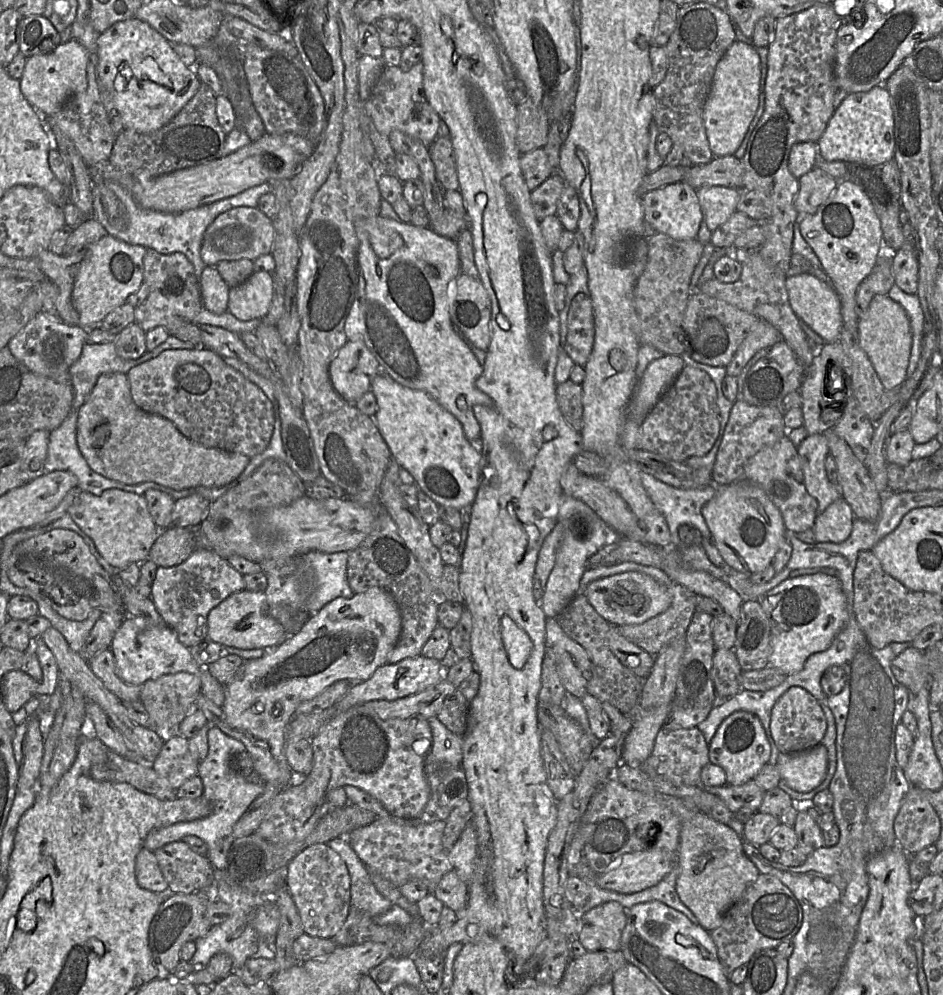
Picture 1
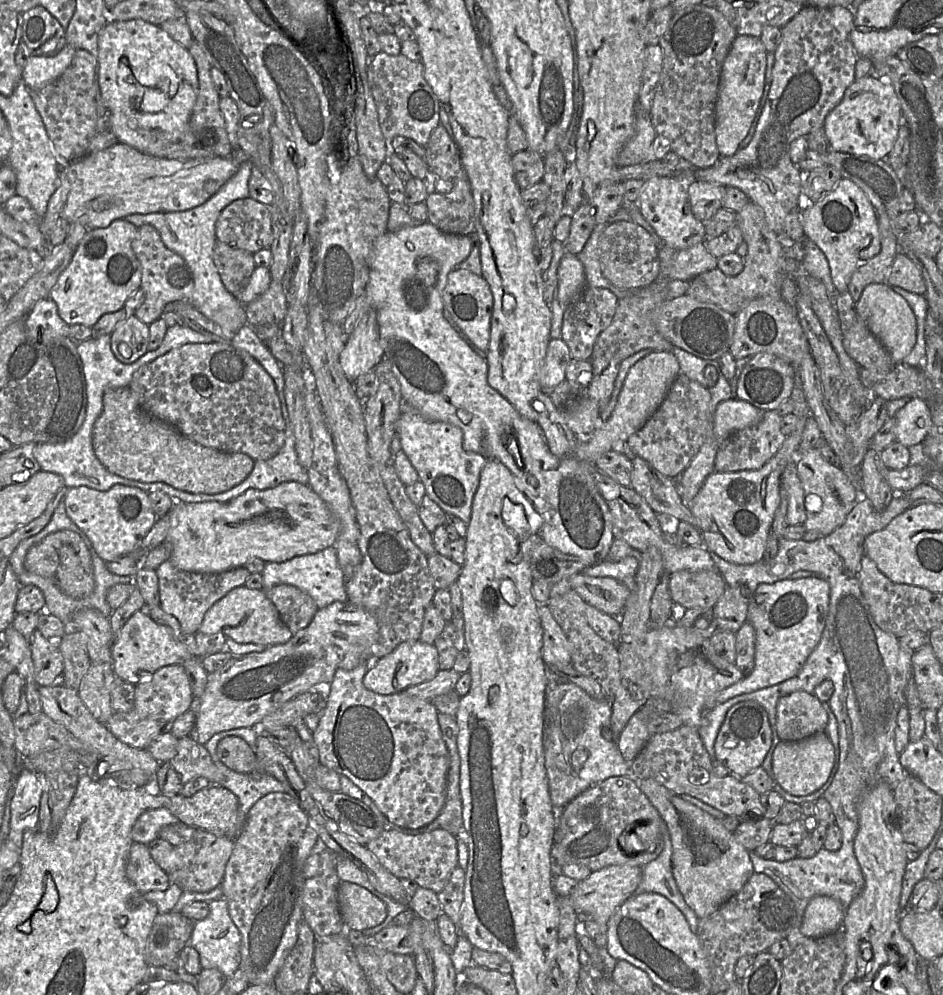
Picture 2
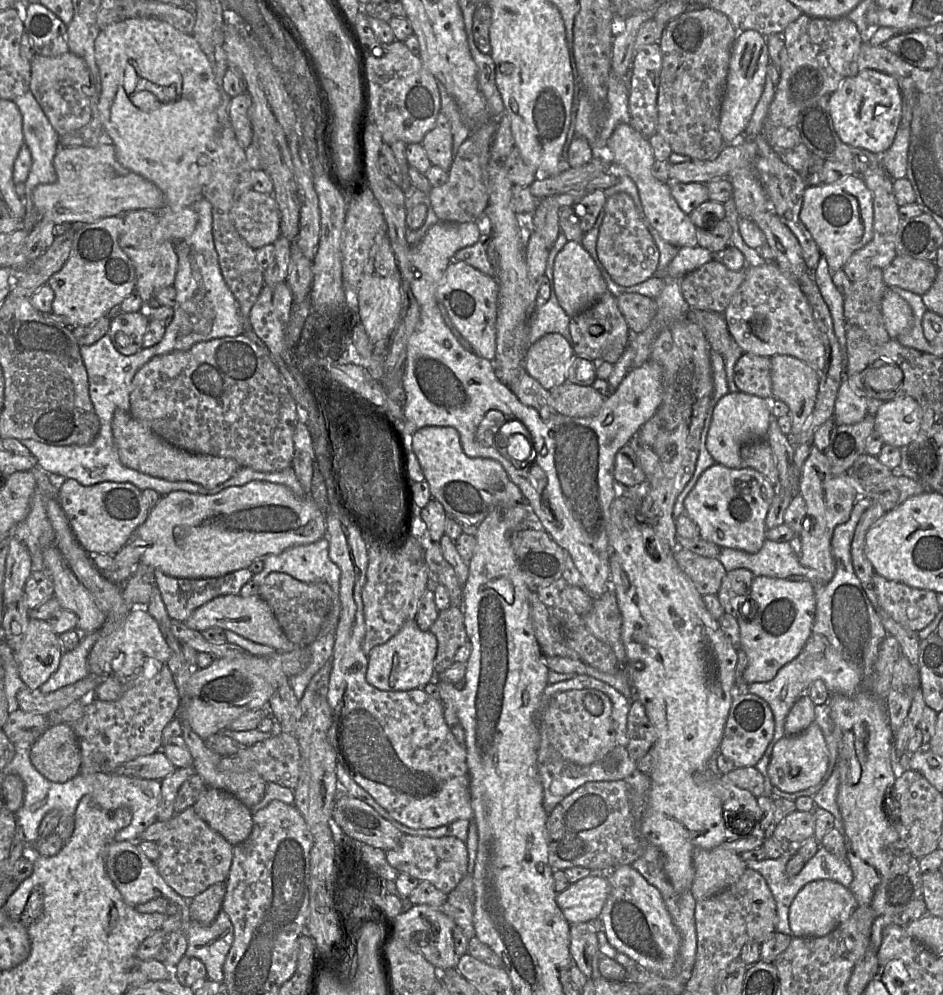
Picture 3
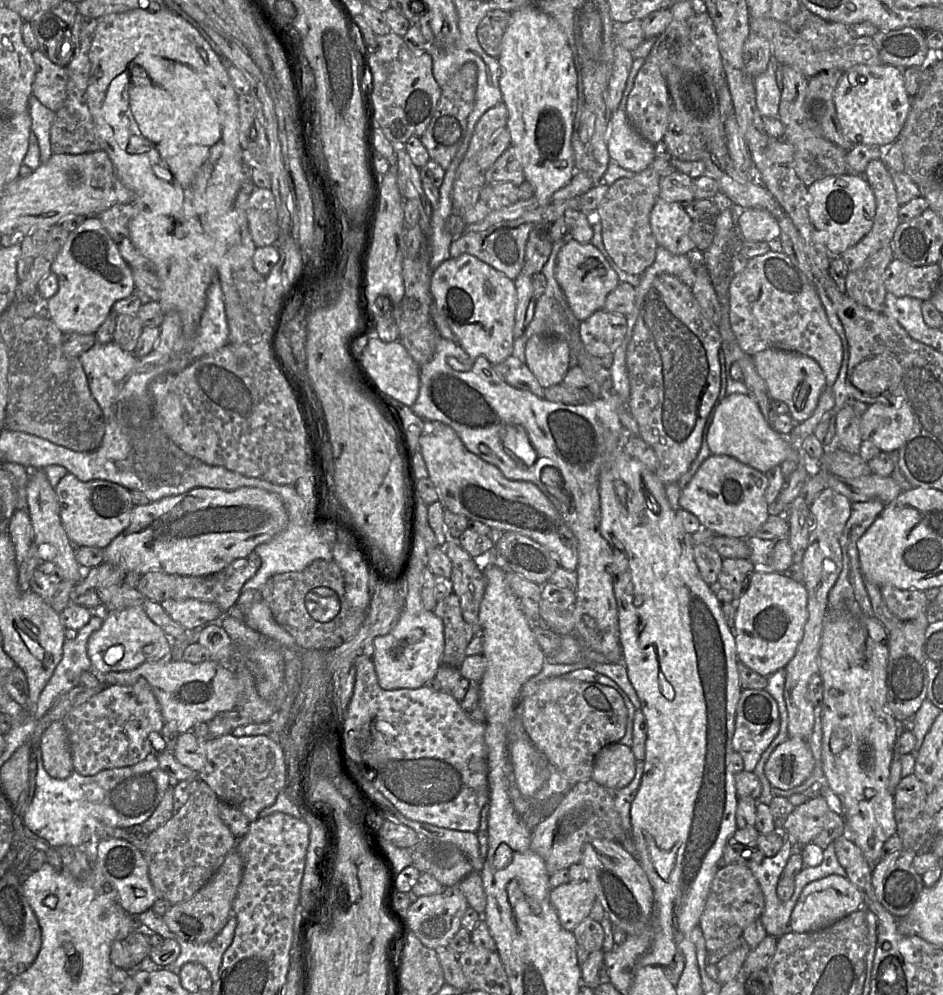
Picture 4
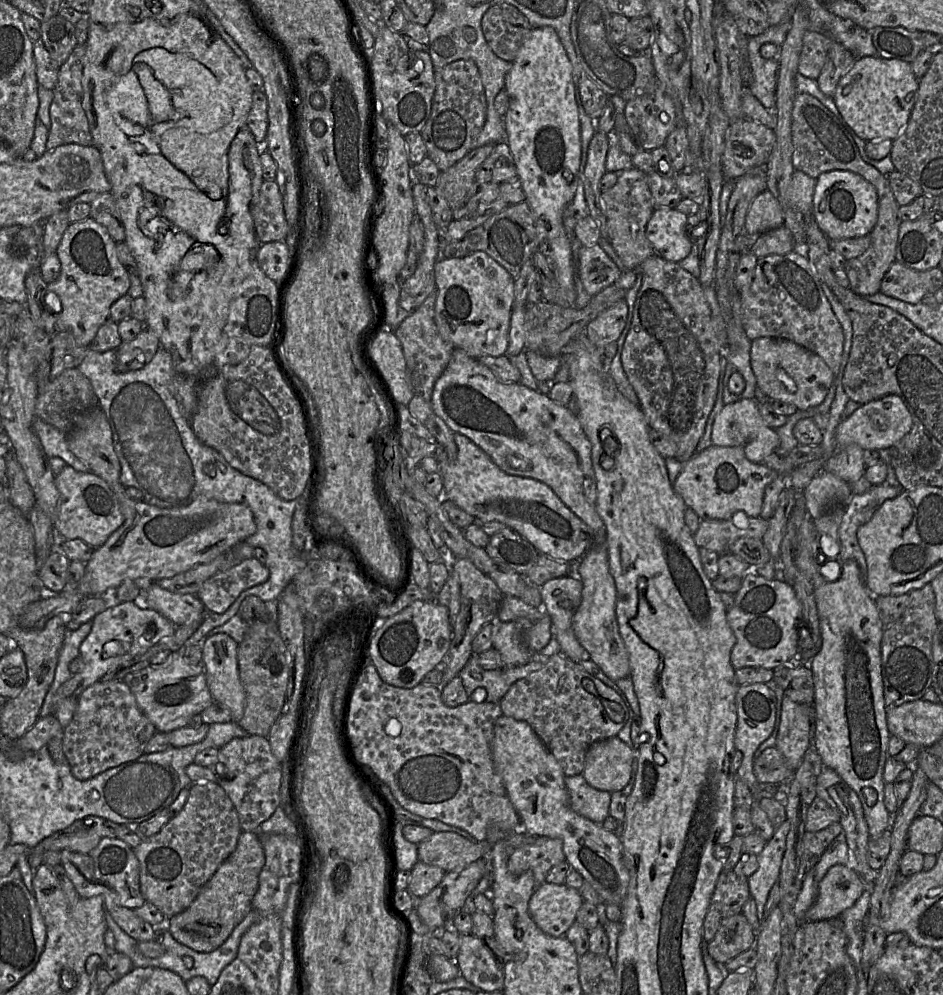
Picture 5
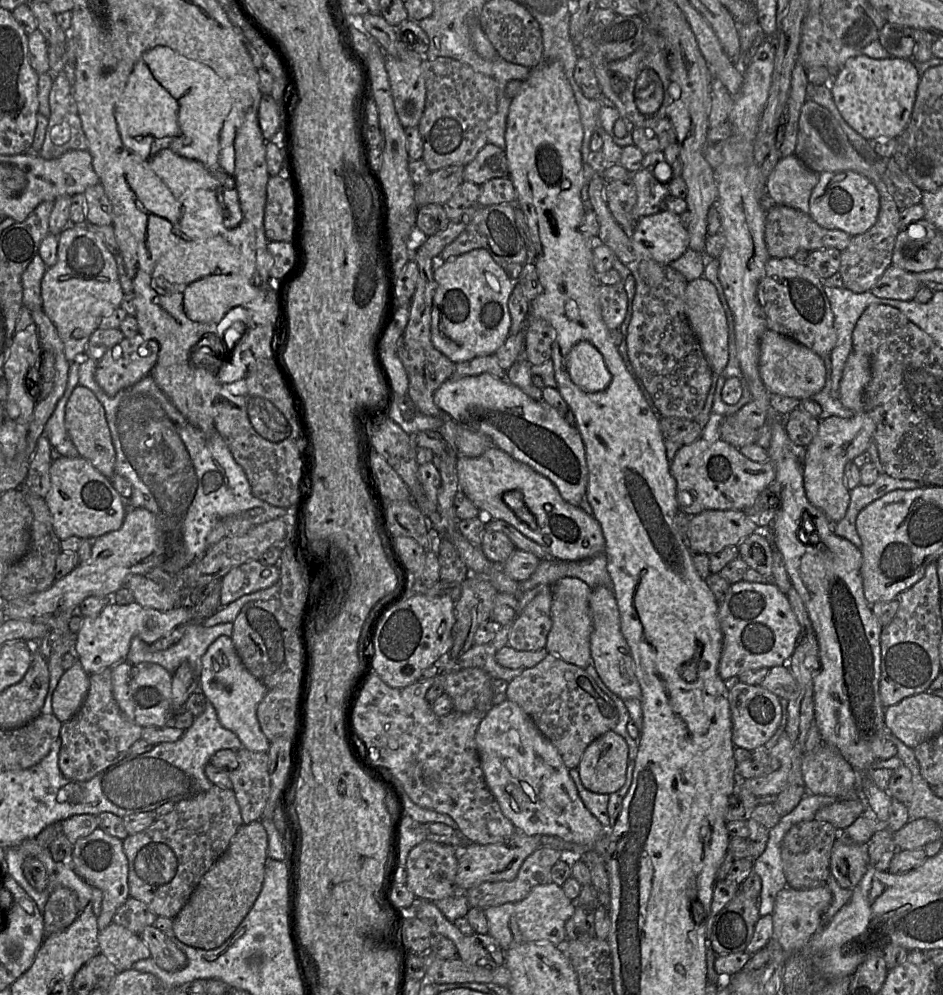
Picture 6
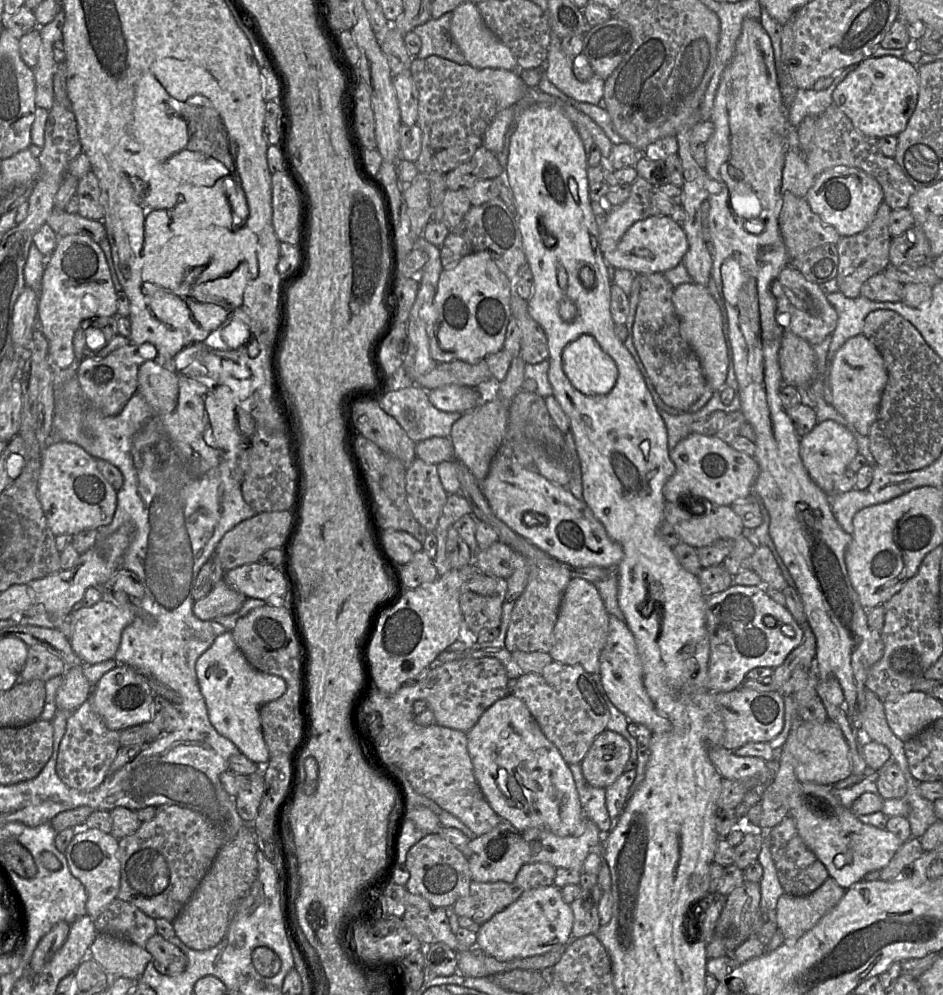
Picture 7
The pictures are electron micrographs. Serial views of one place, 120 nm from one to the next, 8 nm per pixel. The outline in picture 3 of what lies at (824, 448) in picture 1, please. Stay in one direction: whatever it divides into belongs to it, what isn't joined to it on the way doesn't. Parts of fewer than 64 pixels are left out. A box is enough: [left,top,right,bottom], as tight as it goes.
[799,444,856,584]

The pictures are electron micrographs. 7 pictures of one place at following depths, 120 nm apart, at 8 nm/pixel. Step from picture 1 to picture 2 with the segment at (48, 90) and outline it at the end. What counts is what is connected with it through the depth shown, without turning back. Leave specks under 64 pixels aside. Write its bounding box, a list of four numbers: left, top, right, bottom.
[22,45,77,92]

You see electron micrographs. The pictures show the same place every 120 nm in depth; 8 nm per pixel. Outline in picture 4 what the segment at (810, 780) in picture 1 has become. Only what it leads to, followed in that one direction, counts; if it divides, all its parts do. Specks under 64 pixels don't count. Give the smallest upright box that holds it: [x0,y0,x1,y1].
[764,737,814,790]

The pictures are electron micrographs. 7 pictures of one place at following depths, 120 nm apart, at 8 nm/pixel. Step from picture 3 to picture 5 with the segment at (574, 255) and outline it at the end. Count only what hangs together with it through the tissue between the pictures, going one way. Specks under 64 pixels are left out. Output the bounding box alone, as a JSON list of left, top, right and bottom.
[578,245,621,296]

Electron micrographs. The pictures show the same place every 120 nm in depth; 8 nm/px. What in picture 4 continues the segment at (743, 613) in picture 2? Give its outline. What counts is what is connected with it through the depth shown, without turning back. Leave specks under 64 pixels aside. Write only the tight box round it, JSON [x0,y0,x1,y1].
[717,558,755,598]

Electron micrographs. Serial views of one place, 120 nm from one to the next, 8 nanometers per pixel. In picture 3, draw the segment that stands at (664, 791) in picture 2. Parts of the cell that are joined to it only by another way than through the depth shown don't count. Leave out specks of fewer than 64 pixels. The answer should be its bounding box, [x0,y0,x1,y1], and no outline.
[690,848,747,901]

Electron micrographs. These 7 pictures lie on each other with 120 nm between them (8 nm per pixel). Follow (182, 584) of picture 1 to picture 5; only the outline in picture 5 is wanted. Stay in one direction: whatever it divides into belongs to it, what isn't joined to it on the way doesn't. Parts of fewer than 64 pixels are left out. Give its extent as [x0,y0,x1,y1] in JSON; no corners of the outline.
[196,559,269,614]

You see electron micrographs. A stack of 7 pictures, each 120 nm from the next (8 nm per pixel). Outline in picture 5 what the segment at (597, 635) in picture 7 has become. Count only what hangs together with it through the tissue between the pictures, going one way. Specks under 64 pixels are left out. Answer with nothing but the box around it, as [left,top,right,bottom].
[539,574,590,662]

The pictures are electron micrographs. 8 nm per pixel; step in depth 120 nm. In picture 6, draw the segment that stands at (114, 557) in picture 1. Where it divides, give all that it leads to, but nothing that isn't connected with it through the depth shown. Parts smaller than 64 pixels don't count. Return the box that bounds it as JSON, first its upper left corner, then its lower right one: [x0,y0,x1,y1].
[44,456,126,540]

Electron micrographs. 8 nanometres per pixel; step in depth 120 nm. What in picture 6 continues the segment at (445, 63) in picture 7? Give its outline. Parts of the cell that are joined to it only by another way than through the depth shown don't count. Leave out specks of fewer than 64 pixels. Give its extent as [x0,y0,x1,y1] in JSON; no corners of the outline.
[417,56,498,172]

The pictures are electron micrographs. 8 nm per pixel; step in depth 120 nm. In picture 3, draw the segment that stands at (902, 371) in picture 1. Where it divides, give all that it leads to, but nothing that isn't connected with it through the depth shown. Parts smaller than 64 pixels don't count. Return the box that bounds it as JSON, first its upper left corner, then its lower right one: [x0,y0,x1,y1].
[882,288,913,339]

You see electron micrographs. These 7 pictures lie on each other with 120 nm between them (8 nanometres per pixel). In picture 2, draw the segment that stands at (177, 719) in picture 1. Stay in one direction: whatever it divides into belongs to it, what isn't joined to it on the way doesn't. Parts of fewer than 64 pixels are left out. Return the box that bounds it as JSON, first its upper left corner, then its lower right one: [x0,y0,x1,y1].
[105,666,192,749]

